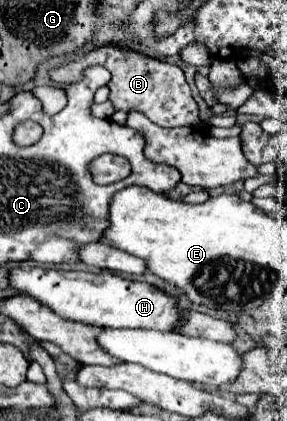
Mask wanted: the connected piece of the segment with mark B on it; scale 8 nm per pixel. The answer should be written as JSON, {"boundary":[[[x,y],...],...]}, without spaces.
{"boundary":[[[107,44],[107,46],[99,46],[71,62],[65,62],[57,68],[53,68],[49,72],[53,82],[59,84],[71,84],[77,82],[81,78],[81,70],[87,66],[105,66],[111,72],[111,82],[109,82],[109,90],[111,96],[109,100],[113,102],[113,106],[117,110],[139,110],[141,114],[145,114],[151,122],[163,126],[163,128],[175,128],[175,126],[189,126],[199,122],[197,116],[197,104],[191,98],[191,90],[189,84],[185,82],[183,70],[177,64],[169,64],[151,56],[145,56],[141,52],[133,52],[129,48],[119,50],[119,46]]]}

